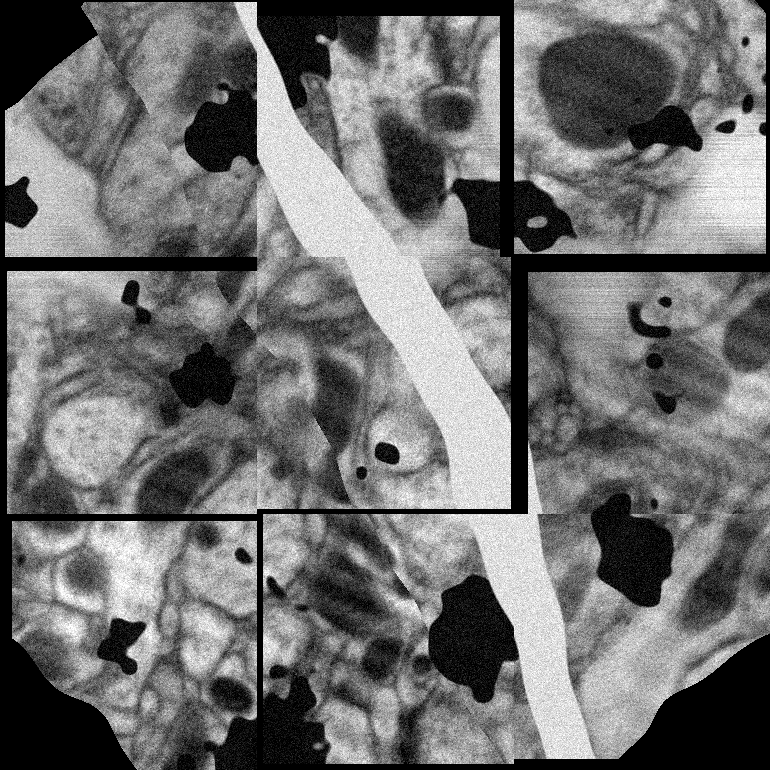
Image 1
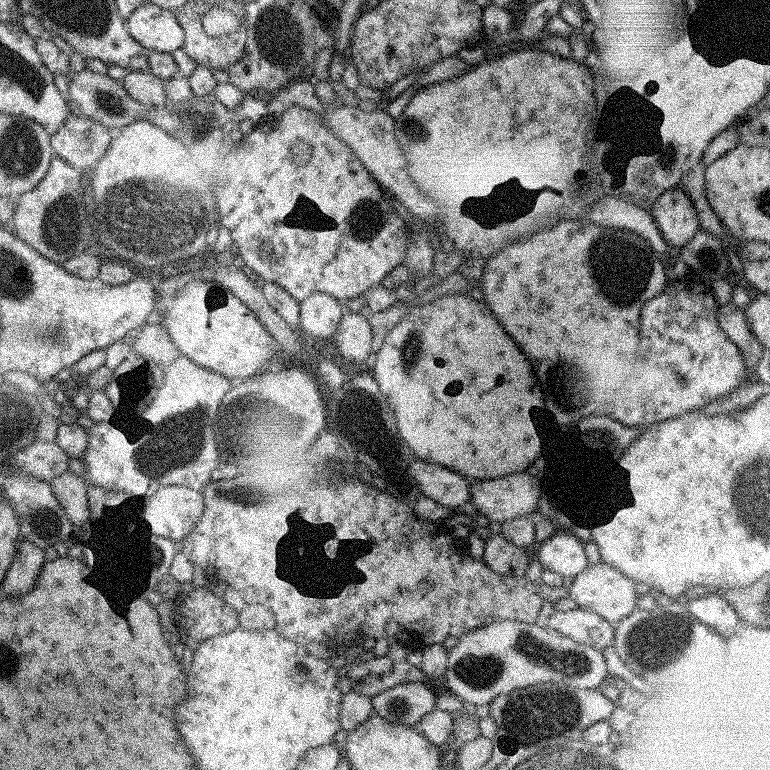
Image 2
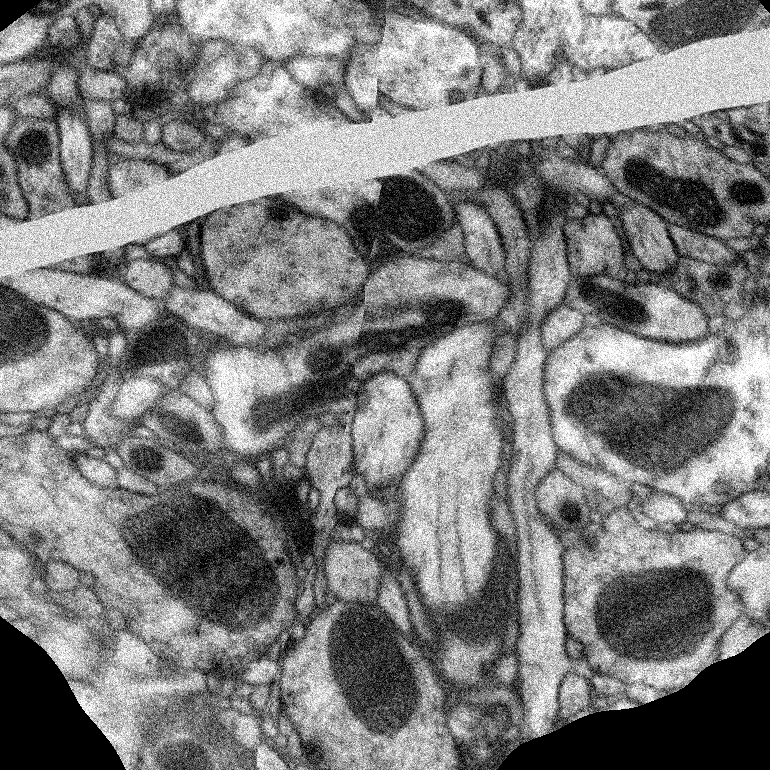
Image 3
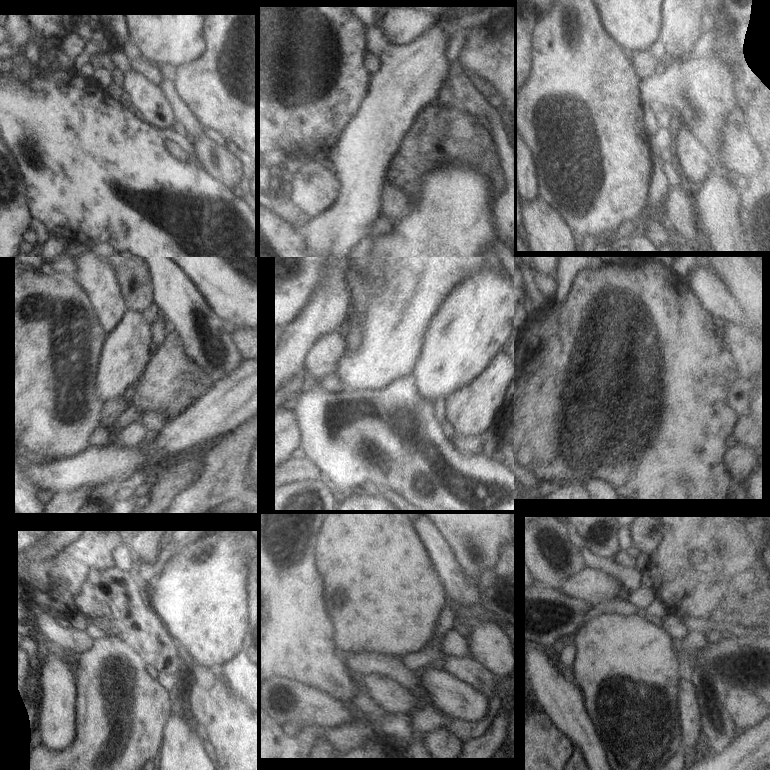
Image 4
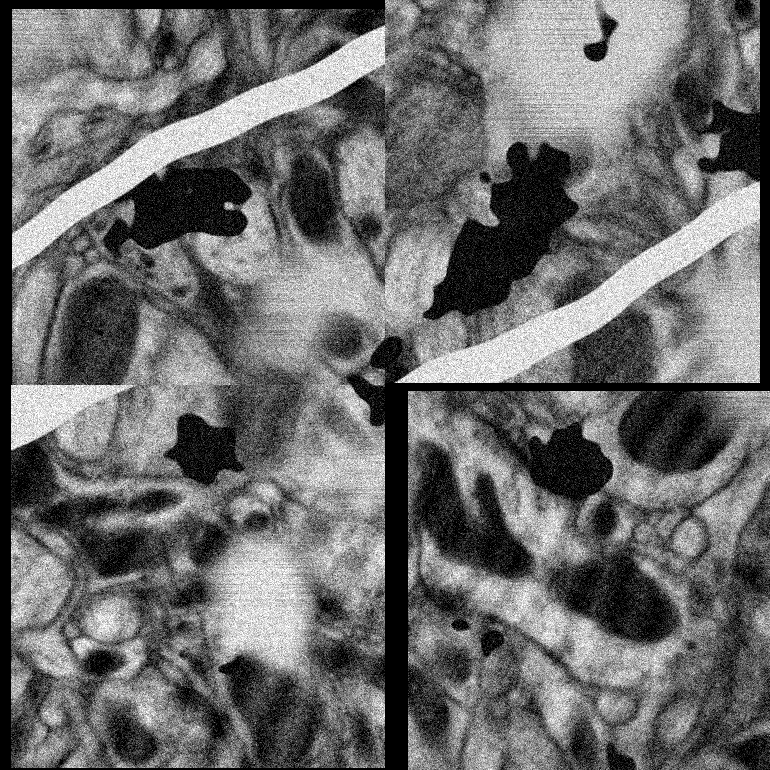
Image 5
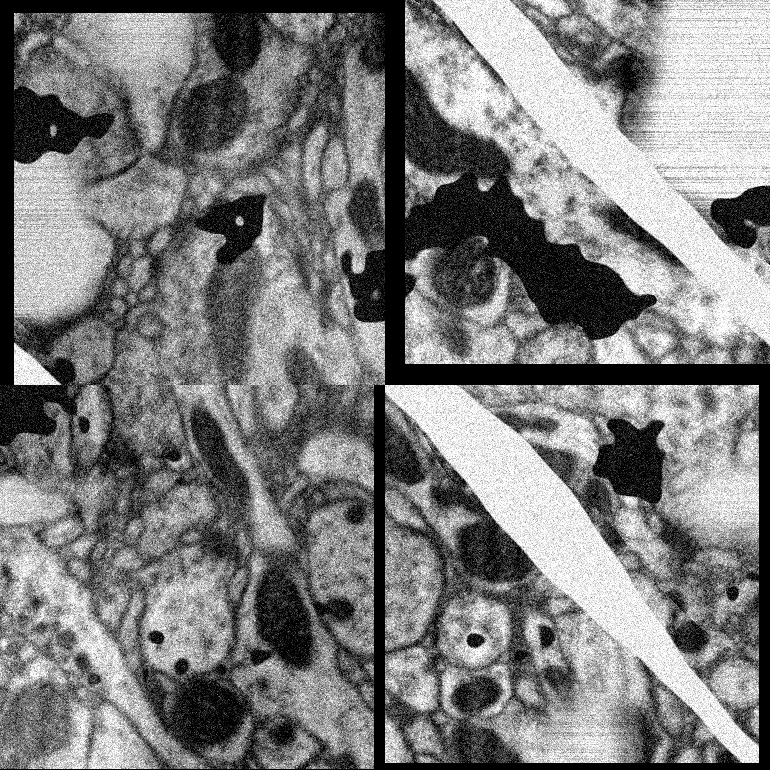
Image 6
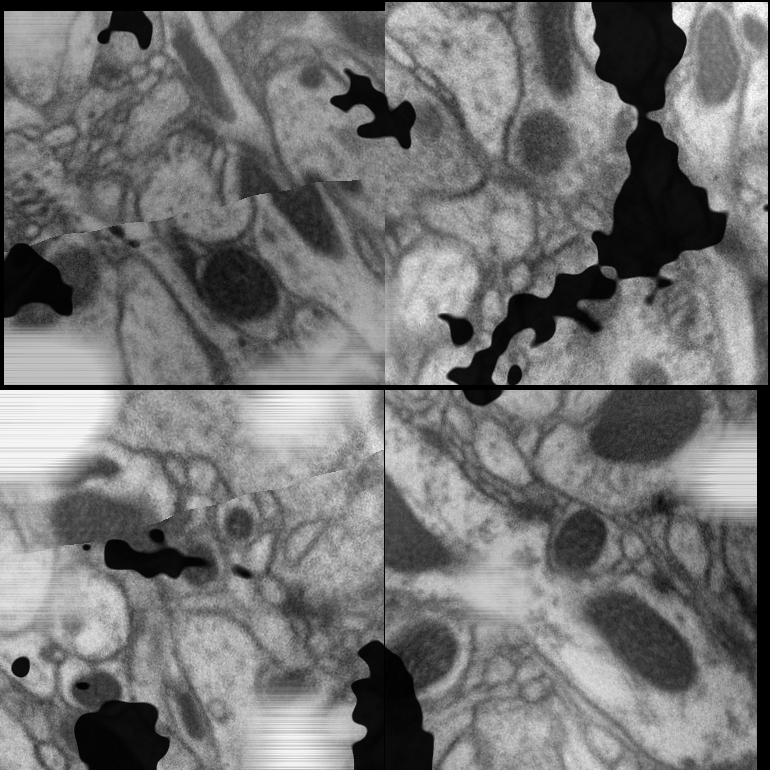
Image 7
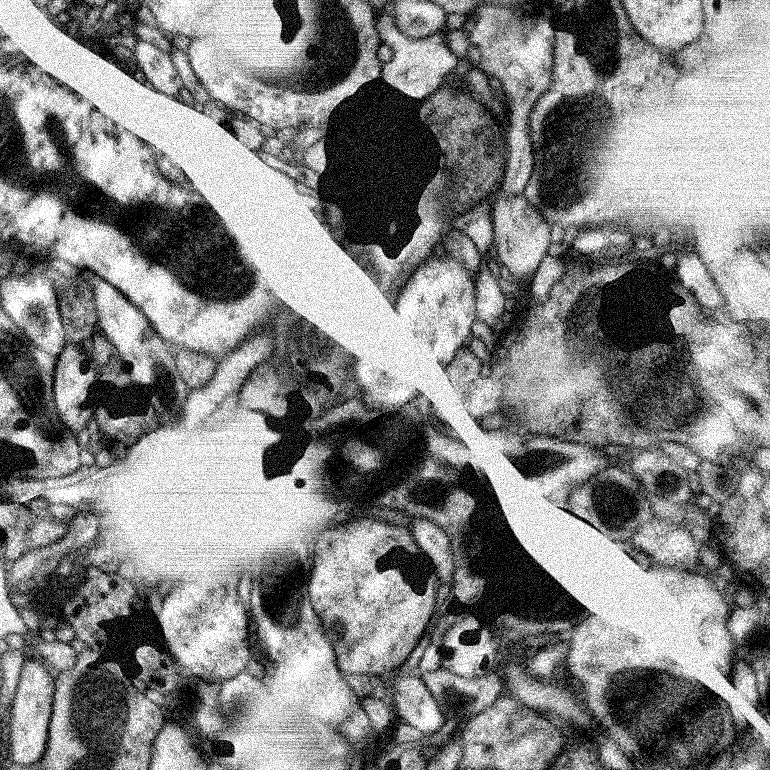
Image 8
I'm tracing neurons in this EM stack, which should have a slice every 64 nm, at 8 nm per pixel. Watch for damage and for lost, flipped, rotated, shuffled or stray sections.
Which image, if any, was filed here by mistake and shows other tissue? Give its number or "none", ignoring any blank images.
2

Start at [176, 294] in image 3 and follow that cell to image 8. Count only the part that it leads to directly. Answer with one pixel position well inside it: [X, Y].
[431, 539]

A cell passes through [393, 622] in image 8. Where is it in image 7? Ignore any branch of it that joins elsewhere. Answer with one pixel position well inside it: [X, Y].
[350, 159]

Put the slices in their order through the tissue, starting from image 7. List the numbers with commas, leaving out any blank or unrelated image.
7, 6, 1, 5, 8, 4, 3

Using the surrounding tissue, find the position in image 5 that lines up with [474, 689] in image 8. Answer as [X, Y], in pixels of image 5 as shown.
[119, 655]

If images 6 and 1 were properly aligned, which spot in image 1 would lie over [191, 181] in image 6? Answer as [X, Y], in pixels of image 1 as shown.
[643, 402]

